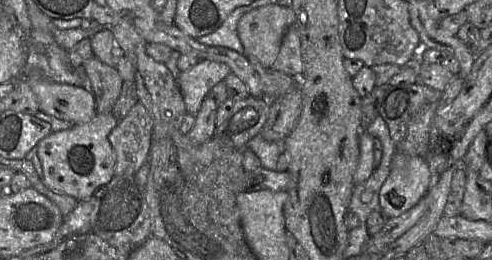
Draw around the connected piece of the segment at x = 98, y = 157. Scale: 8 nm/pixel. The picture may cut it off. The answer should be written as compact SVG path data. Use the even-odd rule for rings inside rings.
M96 113L87 123L51 132L37 145L37 155L42 166L42 182L53 192L86 200L114 176L115 153L108 140L118 120L113 113Z

